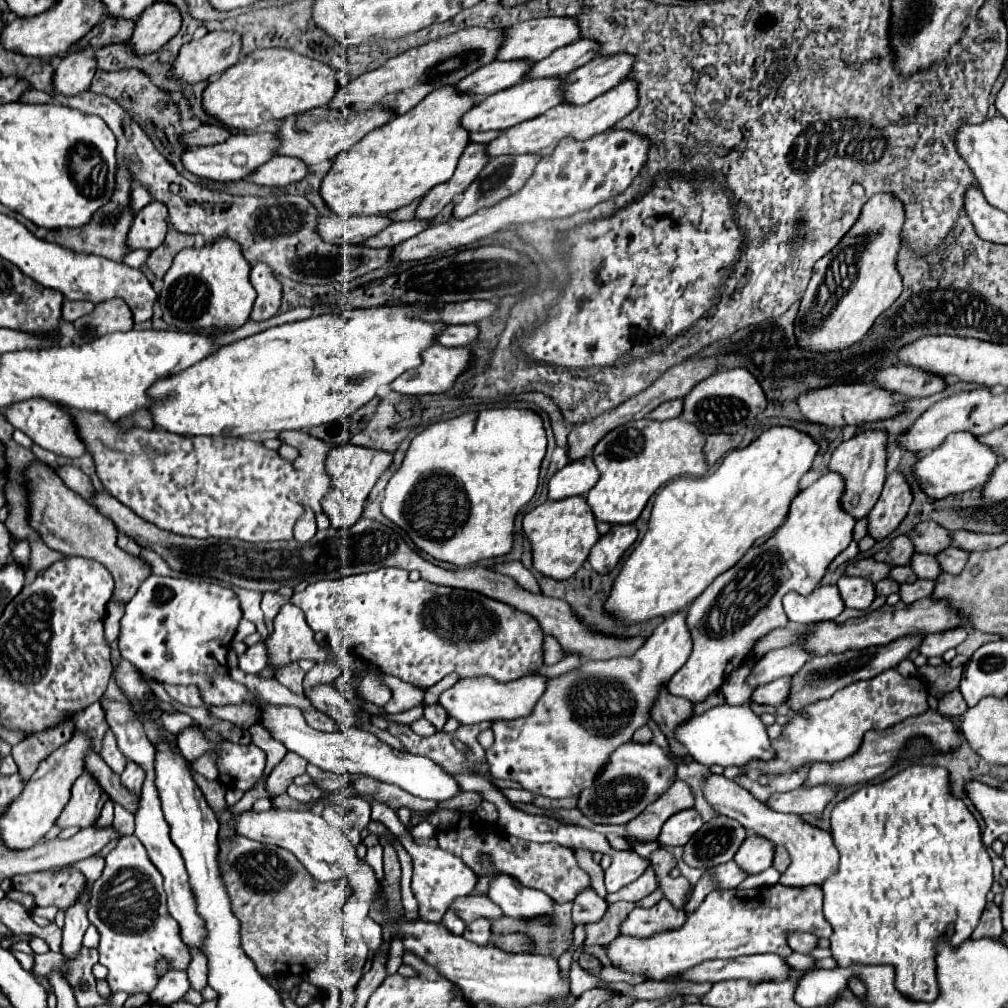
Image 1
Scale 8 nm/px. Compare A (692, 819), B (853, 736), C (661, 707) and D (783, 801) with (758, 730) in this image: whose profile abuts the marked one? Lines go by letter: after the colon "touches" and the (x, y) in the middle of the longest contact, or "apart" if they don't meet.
A: apart
B: touches (762, 758)
C: touches (680, 722)
D: apart

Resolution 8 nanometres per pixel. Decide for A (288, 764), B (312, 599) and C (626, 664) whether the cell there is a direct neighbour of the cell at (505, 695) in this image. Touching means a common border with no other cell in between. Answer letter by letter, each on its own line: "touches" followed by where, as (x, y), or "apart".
A: apart
B: touches (496, 679)
C: touches (531, 711)

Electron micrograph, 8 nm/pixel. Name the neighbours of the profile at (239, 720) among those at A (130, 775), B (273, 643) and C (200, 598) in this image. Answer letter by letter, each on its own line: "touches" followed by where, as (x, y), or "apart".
A: apart
B: apart
C: touches (230, 704)

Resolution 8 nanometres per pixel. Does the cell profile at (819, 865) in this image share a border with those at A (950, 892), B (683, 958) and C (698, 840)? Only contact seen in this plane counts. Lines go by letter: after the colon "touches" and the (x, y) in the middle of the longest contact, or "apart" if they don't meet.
A: touches (838, 857)
B: touches (799, 886)
C: touches (736, 819)

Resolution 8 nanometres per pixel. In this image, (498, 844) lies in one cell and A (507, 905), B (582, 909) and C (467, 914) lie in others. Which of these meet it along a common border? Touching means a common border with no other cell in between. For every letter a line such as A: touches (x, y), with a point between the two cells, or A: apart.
A: touches (524, 884)
B: touches (579, 891)
C: touches (479, 895)

